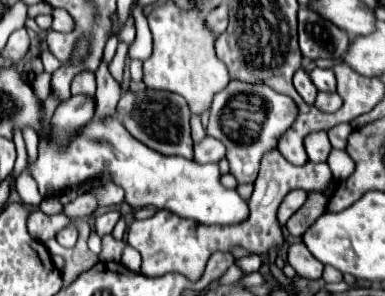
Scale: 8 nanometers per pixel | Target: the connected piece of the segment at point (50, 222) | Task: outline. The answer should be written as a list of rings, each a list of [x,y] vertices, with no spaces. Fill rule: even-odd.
[[[32,209],[28,229],[34,233],[34,237],[38,237],[38,241],[46,241],[46,239],[54,237],[54,233],[58,229],[66,227],[68,223],[70,223],[70,219],[66,215],[46,215],[40,209]]]

